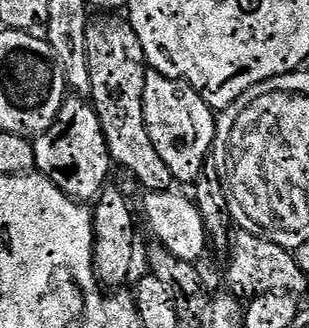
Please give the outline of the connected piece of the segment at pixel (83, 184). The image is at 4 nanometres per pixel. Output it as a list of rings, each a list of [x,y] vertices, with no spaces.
[[[68,94],[53,127],[40,133],[33,144],[38,172],[69,197],[81,203],[89,203],[96,200],[105,189],[113,162],[94,106],[81,97],[84,96]]]

